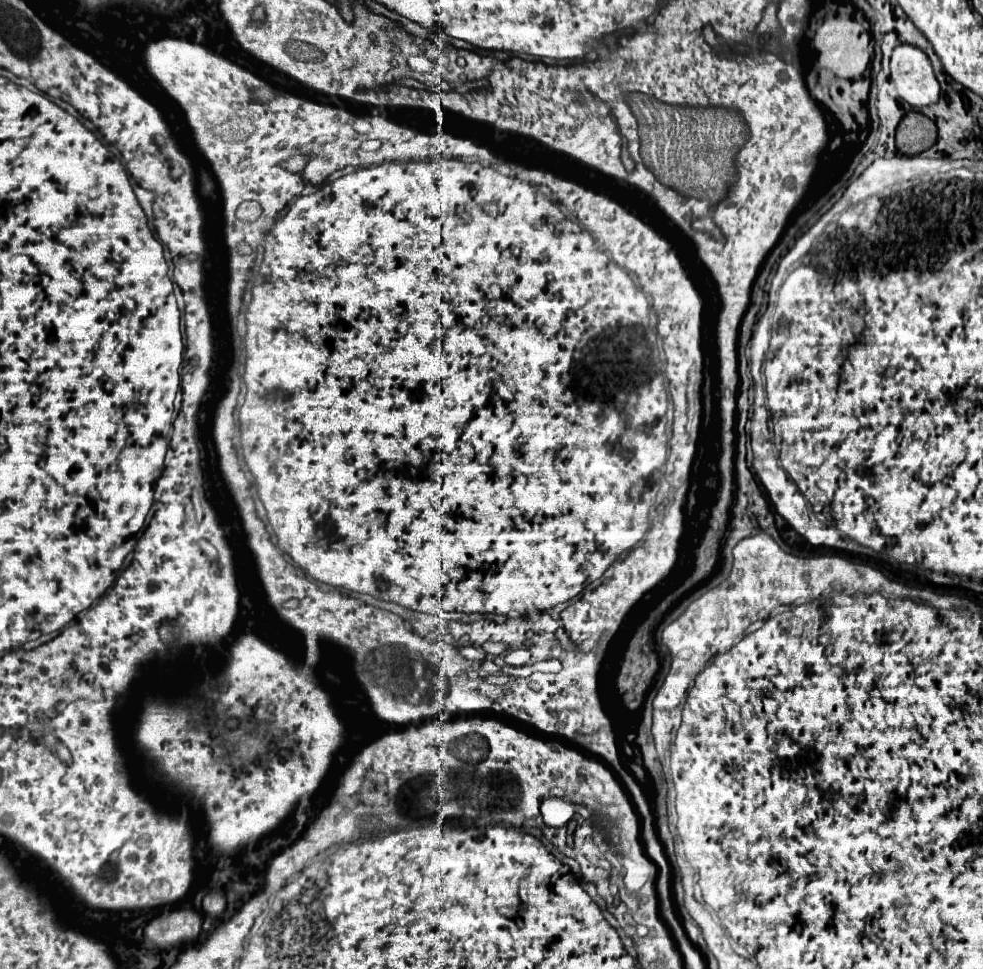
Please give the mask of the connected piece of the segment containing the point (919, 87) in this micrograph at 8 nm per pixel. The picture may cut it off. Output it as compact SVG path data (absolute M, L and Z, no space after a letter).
M895 47L891 57L891 77L897 93L911 107L933 105L939 99L939 81L935 79L929 57L919 47Z

